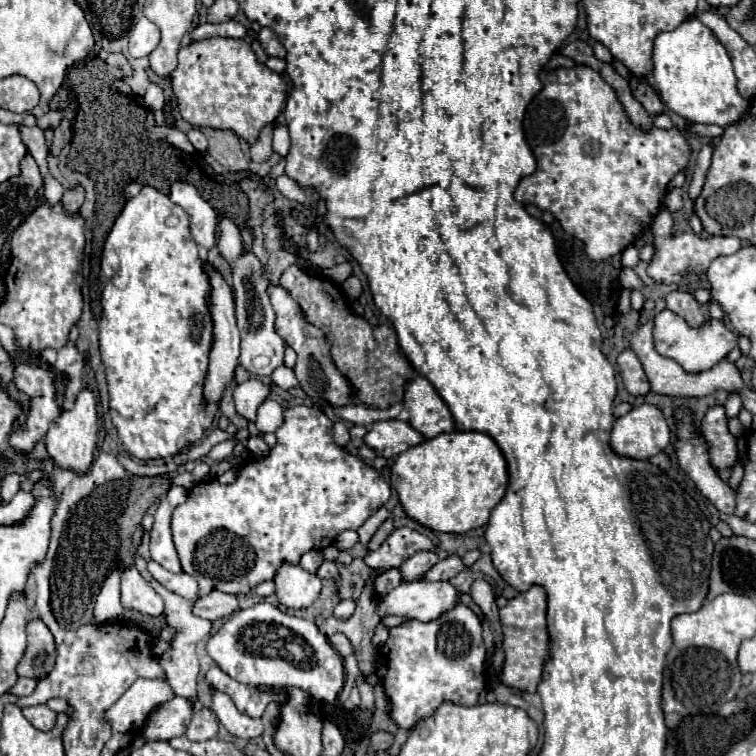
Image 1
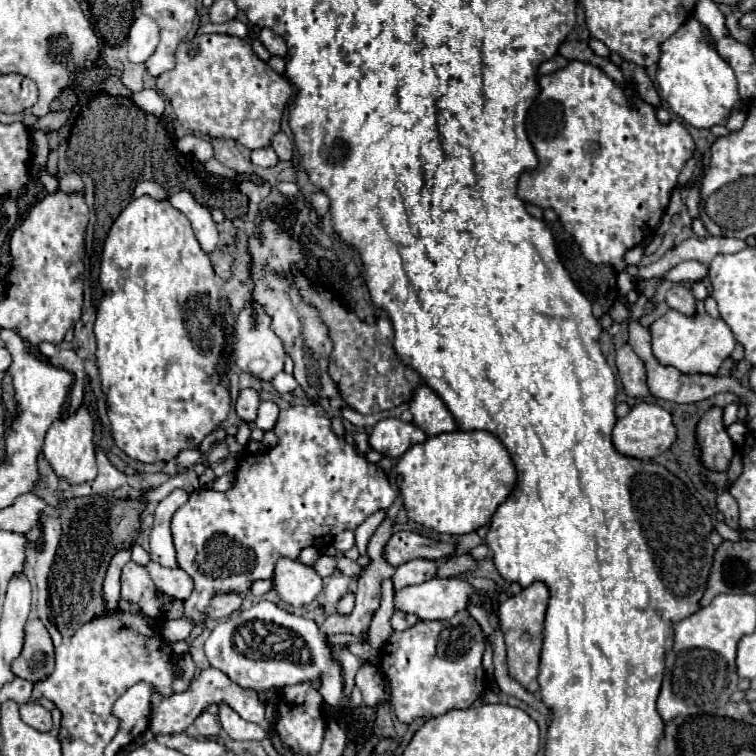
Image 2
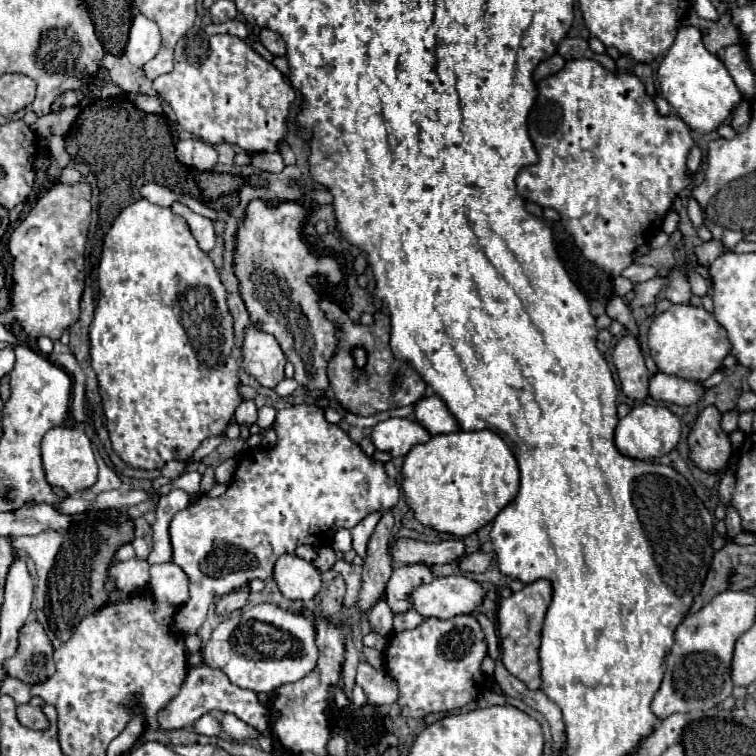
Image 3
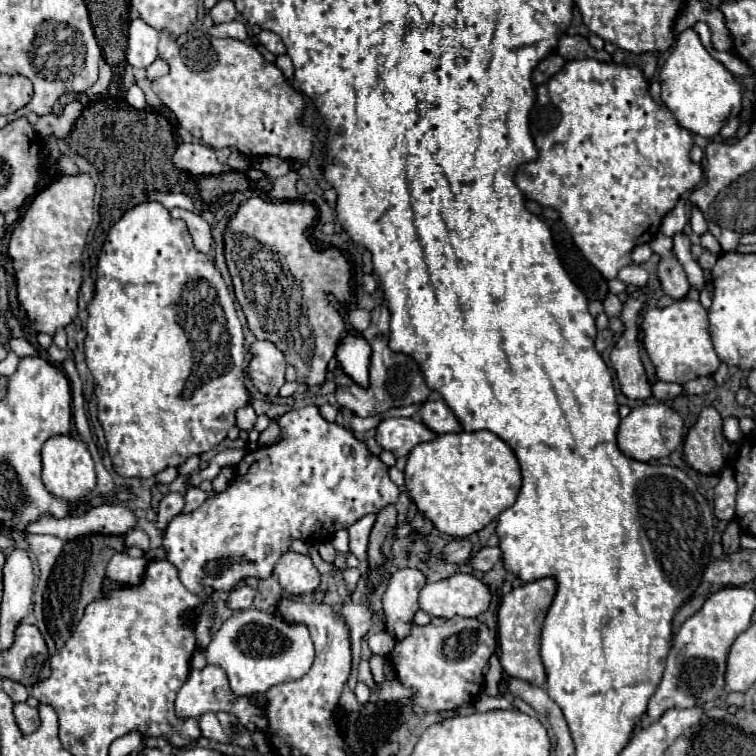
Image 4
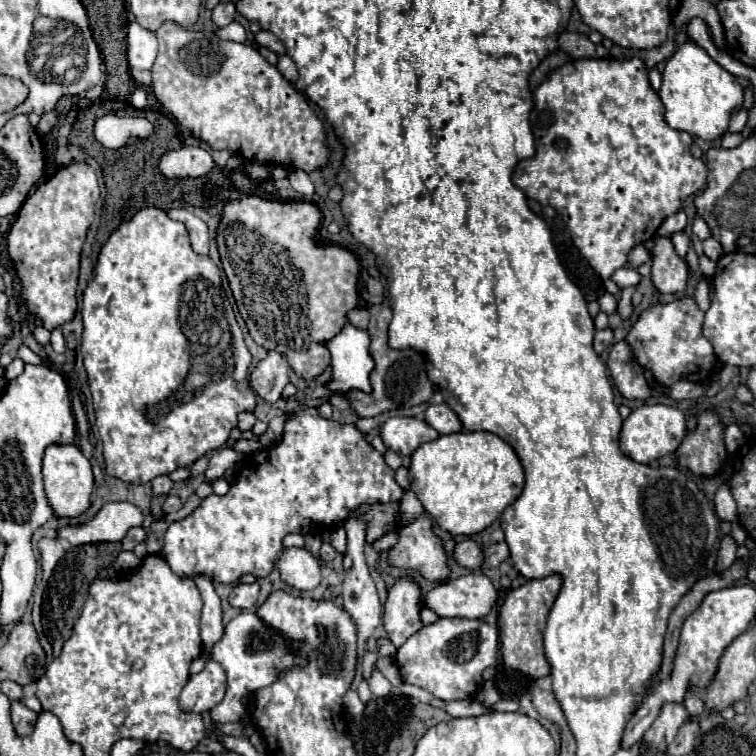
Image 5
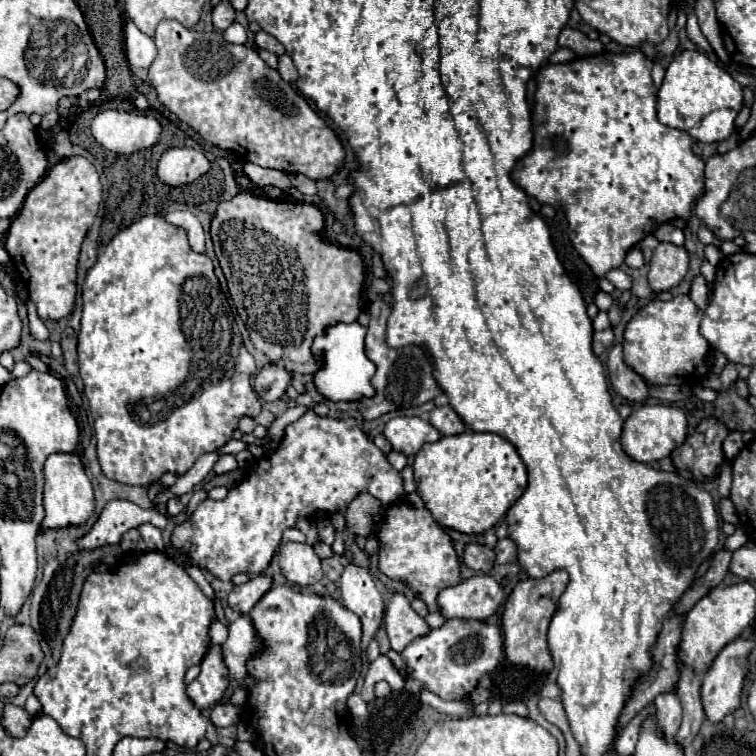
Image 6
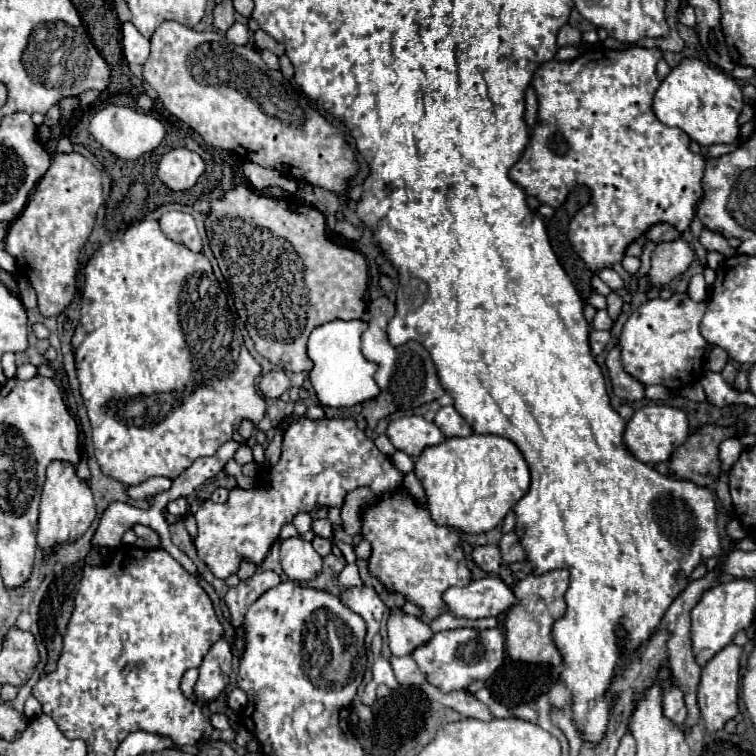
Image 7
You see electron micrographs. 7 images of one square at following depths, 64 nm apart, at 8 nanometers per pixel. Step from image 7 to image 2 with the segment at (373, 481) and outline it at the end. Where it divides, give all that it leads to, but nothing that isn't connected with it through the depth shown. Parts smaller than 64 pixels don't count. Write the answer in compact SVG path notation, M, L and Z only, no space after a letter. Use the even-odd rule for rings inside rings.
M320 404L280 410L274 432L280 438L278 444L266 454L262 452L244 458L230 490L196 490L190 494L190 500L176 510L172 518L176 558L178 566L194 580L194 590L190 598L184 600L184 618L164 622L160 632L166 642L186 640L194 626L206 620L206 610L214 594L248 592L248 586L254 580L272 578L278 558L298 558L300 550L306 546L326 550L338 532L354 530L366 520L366 516L378 510L388 510L394 504L398 492L390 486L384 470L368 462L366 456L344 440L344 436L332 432L330 418Z

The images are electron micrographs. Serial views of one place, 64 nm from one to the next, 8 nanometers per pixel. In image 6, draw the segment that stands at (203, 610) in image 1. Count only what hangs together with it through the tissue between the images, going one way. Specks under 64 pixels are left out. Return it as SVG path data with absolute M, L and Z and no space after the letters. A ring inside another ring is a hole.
M254 574L252 580L248 580L246 584L234 586L232 592L228 594L228 606L234 612L240 614L248 614L252 610L252 606L272 588L272 578L266 574Z

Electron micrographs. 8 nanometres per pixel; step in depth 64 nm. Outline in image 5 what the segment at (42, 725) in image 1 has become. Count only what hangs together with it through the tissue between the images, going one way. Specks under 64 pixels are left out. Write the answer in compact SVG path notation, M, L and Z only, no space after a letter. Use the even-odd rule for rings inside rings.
M12 702L10 704L10 716L12 716L12 724L18 736L28 736L36 724L38 714L28 710L22 702Z

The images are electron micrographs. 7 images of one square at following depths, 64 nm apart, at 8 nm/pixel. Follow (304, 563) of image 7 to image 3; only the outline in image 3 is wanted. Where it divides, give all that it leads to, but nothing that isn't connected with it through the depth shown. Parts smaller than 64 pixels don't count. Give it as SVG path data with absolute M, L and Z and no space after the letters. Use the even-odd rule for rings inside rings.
M282 554L276 560L274 580L290 600L310 600L320 590L320 570L296 554Z

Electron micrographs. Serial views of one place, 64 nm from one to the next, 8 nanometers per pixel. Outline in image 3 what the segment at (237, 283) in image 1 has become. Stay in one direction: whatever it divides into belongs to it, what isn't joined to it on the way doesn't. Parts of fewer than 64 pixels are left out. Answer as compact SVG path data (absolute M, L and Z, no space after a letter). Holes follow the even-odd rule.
M250 324L242 344L242 368L254 376L254 380L264 388L276 388L284 380L284 352L274 340L274 336L262 334L256 324Z

